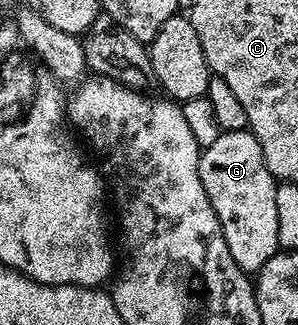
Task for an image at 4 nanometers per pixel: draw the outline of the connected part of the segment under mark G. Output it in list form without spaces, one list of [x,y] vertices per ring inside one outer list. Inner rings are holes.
[[[247,128],[222,131],[214,144],[202,149],[200,179],[215,210],[215,216],[219,216],[219,228],[223,228],[223,240],[227,240],[227,248],[235,264],[239,264],[239,268],[246,274],[256,275],[257,271],[263,268],[263,264],[271,260],[271,256],[279,253],[279,215],[276,201],[276,190],[279,184],[266,167],[258,138]]]

